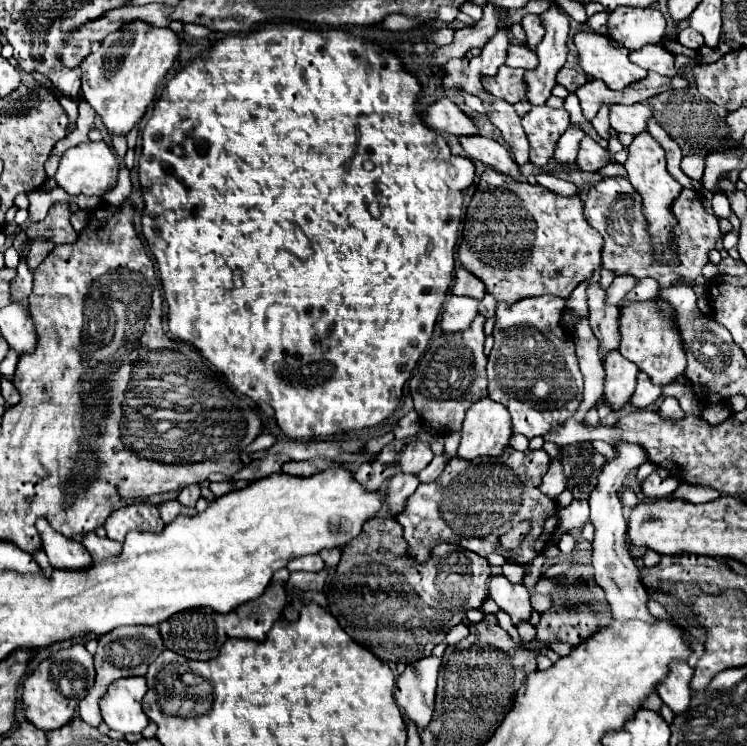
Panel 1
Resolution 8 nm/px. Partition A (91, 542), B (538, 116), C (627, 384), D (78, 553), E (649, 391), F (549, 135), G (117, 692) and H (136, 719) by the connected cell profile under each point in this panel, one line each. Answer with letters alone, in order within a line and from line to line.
A
B F
C
D
E
G H

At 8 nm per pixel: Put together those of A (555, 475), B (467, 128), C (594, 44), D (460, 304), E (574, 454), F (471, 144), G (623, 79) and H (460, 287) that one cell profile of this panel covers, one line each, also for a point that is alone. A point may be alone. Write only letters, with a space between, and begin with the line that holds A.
A
B
C G
D
E
F
H

